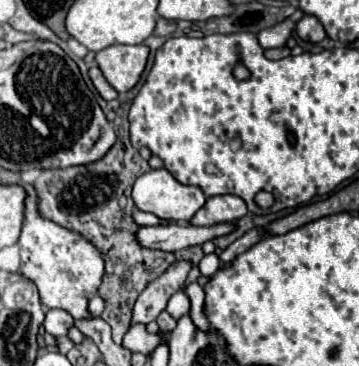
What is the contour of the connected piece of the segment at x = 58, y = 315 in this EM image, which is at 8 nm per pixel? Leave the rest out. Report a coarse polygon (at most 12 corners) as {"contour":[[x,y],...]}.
{"contour":[[49,310],[43,328],[51,336],[65,336],[73,316],[65,310]]}

